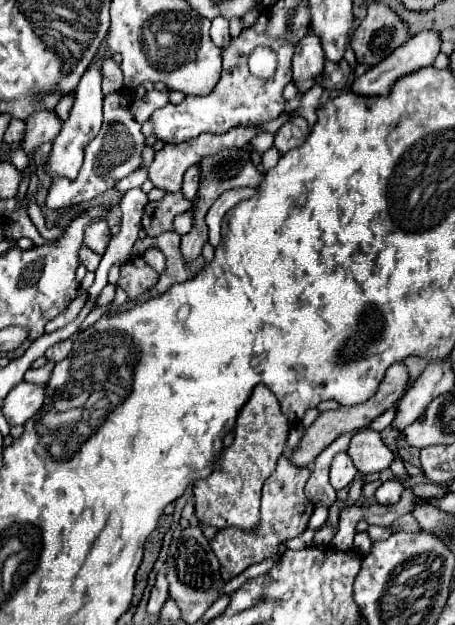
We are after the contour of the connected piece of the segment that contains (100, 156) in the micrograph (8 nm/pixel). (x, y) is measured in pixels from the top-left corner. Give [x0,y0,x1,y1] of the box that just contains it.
[46,91,144,209]

